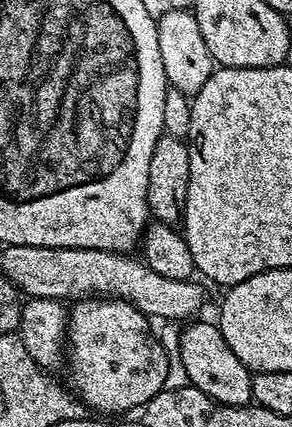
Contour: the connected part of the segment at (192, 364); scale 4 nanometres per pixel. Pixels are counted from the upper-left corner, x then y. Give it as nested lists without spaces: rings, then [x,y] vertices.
[[[192,321],[187,331],[179,338],[179,362],[183,365],[183,374],[190,385],[196,386],[205,396],[222,406],[245,406],[252,401],[251,376],[237,356],[233,356],[233,348],[225,344],[225,336],[221,336],[218,325],[211,322]]]

